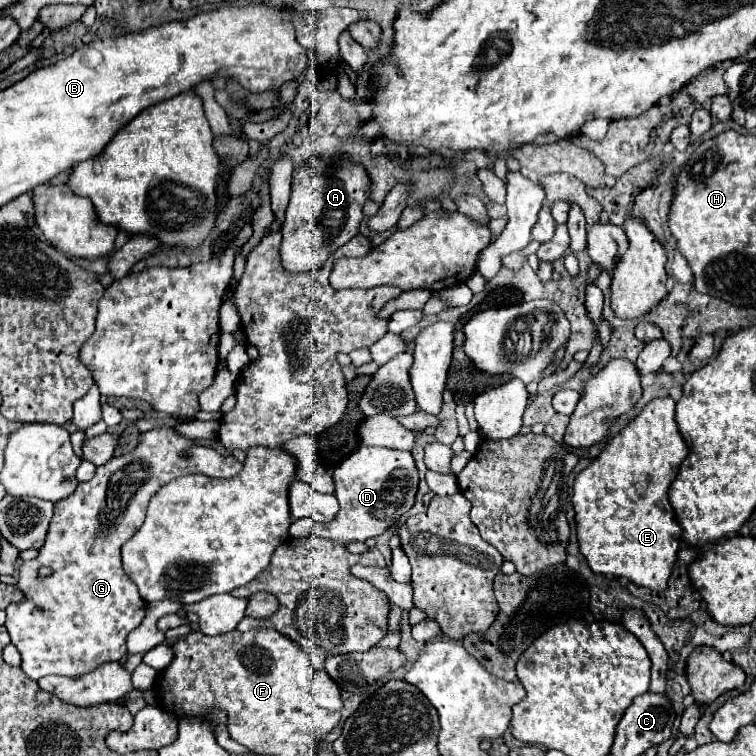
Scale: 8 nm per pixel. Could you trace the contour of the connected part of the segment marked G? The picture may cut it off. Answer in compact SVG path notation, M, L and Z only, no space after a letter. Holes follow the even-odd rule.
M155 428L139 436L139 446L133 452L111 458L107 464L97 468L91 482L79 484L69 498L55 502L55 514L49 526L47 540L39 550L39 556L25 562L19 570L17 586L25 594L25 600L9 604L5 608L7 612L5 628L11 634L11 642L21 652L23 672L31 680L39 680L49 674L79 676L91 672L103 662L125 660L127 634L141 624L147 604L139 596L135 582L123 570L121 546L141 528L149 498L167 482L187 474L233 478L241 470L243 464L237 462L233 456L221 456L211 446L195 444L185 436L179 436L171 428ZM41 566L53 568L53 574L43 580L37 578L37 570Z

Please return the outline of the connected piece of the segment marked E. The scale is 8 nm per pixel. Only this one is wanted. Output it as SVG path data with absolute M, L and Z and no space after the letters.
M663 396L649 402L633 422L629 422L615 438L609 440L609 444L593 462L583 472L579 472L573 486L577 540L581 554L587 558L587 564L595 574L625 576L633 584L651 590L667 588L683 532L675 518L673 506L669 504L667 490L687 454L689 446L675 422L675 400L671 396Z

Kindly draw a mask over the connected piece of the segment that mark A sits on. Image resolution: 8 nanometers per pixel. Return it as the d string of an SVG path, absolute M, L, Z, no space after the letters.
M307 160L293 174L293 190L287 216L281 226L281 266L289 274L315 272L325 260L359 232L363 220L363 204L369 196L369 178L361 164L341 160L337 164Z

